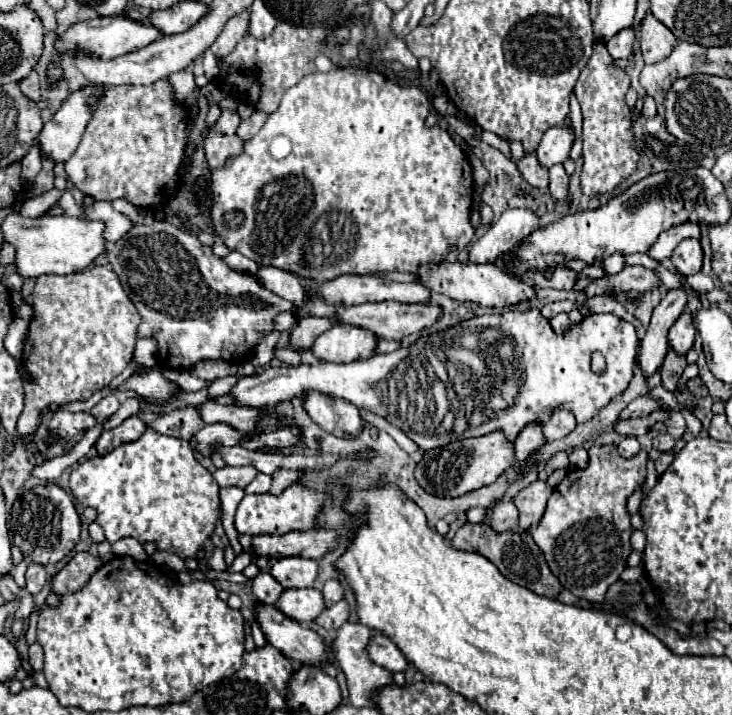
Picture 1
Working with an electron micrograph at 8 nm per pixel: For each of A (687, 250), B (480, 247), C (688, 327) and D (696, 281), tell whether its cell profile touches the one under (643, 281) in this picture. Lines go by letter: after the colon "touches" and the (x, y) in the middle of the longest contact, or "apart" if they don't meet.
A: apart
B: apart
C: apart
D: apart

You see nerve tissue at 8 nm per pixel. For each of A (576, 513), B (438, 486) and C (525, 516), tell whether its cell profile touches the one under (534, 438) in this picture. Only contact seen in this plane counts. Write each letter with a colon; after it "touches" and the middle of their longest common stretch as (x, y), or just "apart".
A: apart
B: touches (513, 452)
C: apart

